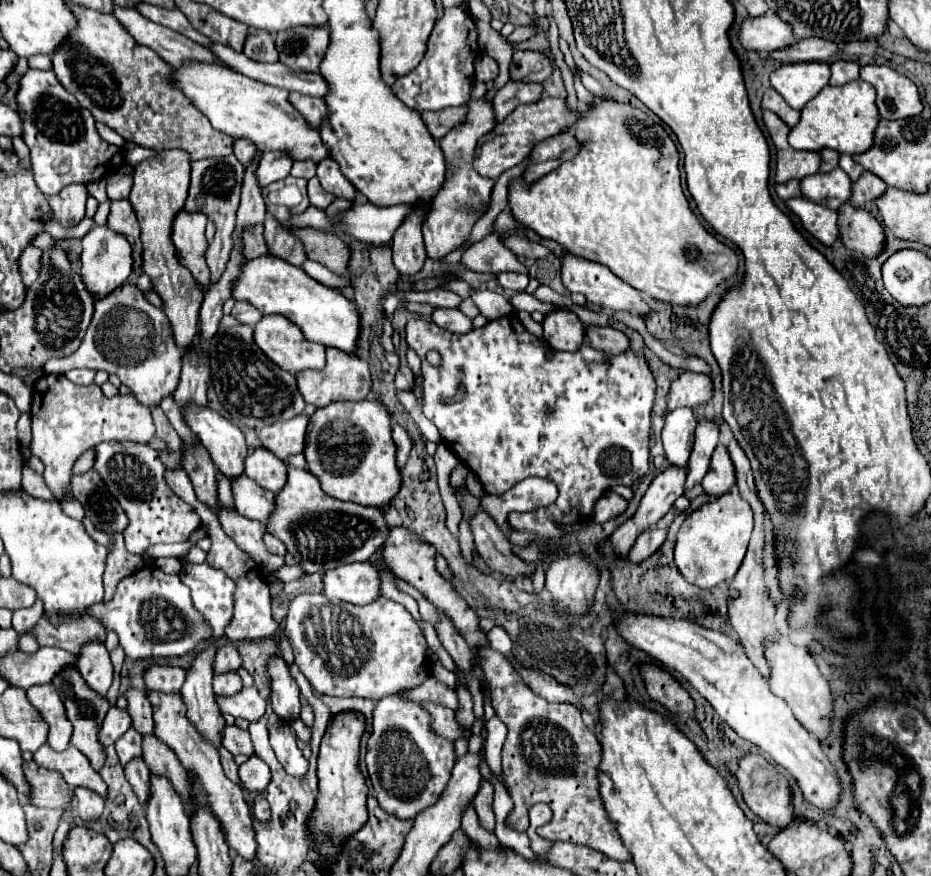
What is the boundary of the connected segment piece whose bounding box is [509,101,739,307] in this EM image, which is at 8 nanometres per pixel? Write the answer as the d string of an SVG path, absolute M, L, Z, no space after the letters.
M597 101L587 113L581 113L581 119L575 123L575 137L579 137L579 141L583 143L583 149L579 151L579 155L573 161L563 163L559 169L551 171L547 177L541 177L539 181L535 181L535 185L523 185L523 181L513 179L509 185L509 205L511 205L511 213L513 217L533 229L535 233L539 233L545 239L553 239L559 245L563 245L571 255L581 257L581 259L589 259L589 261L597 261L601 265L607 265L617 277L621 277L625 283L629 283L631 287L647 293L647 297L671 303L671 305L683 305L683 307L697 307L701 305L715 287L719 287L723 281L731 279L733 275L737 275L739 269L739 257L737 253L727 247L725 243L717 241L695 217L695 213L689 207L689 201L683 195L681 189L681 175L679 175L679 153L675 143L671 141L671 137L667 135L667 131L653 121L651 115L647 115L641 109L635 109L631 105L625 103L617 103L617 101Z

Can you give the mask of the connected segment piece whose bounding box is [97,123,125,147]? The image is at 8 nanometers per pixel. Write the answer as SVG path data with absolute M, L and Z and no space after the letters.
M97 123L97 131L99 131L99 135L101 135L107 143L111 143L111 145L117 145L117 147L123 147L123 145L125 145L123 137L119 137L119 133L115 133L115 129L111 129L109 125Z

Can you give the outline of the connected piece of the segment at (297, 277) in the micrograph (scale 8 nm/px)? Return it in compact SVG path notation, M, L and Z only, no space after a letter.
M267 255L247 261L233 287L233 299L251 301L263 315L281 313L299 325L307 339L325 347L337 347L349 355L357 351L357 337L361 333L361 315L355 301L343 293L311 279L301 267L295 267L279 257Z

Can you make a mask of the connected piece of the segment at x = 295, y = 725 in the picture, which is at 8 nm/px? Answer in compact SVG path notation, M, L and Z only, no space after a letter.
M297 717L293 719L290 723L291 727L294 729L297 737L300 740L305 741L306 743L309 742L311 737L311 730L308 728L301 720L301 717Z

